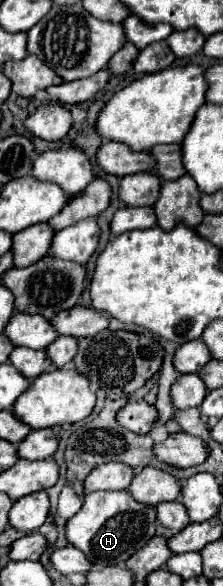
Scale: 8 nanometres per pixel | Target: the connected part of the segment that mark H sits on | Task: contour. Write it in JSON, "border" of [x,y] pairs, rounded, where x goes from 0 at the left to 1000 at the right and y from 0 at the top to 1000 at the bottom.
{"border":[[[574,836],[404,840],[368,870],[305,887],[296,918],[314,928],[359,935],[395,956],[413,956],[422,969],[475,969],[511,962],[556,966],[601,942],[646,935],[646,928],[691,918],[700,898],[700,867],[601,853]]]}

